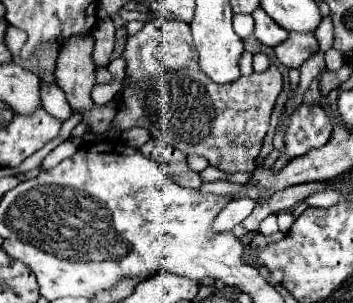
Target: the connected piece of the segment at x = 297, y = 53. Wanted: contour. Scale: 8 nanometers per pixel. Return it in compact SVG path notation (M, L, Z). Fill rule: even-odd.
M289 35L289 39L275 47L279 63L285 67L301 67L313 53L319 51L319 43L313 35Z

